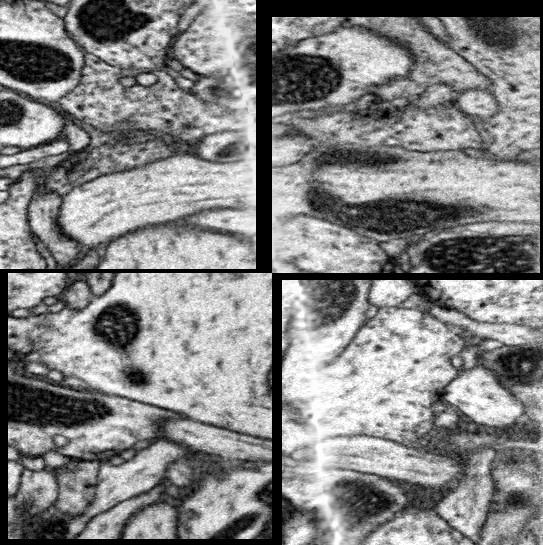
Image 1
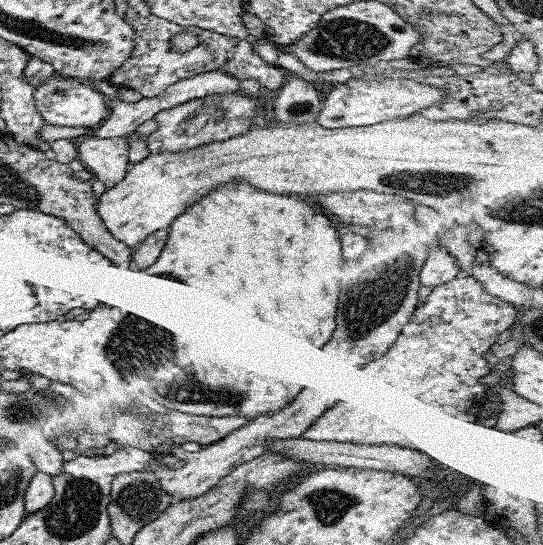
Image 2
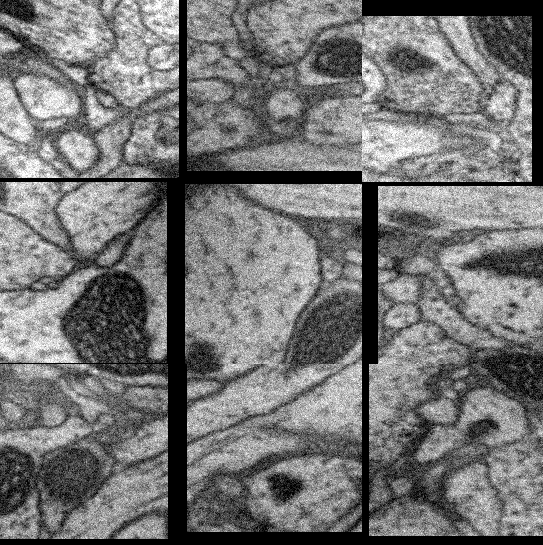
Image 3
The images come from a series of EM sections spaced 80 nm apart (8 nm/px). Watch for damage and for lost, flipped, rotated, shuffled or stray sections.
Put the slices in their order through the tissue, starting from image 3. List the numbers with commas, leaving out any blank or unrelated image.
3, 2, 1

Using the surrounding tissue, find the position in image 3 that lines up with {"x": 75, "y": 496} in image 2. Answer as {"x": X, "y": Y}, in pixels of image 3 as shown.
{"x": 7, "y": 472}

